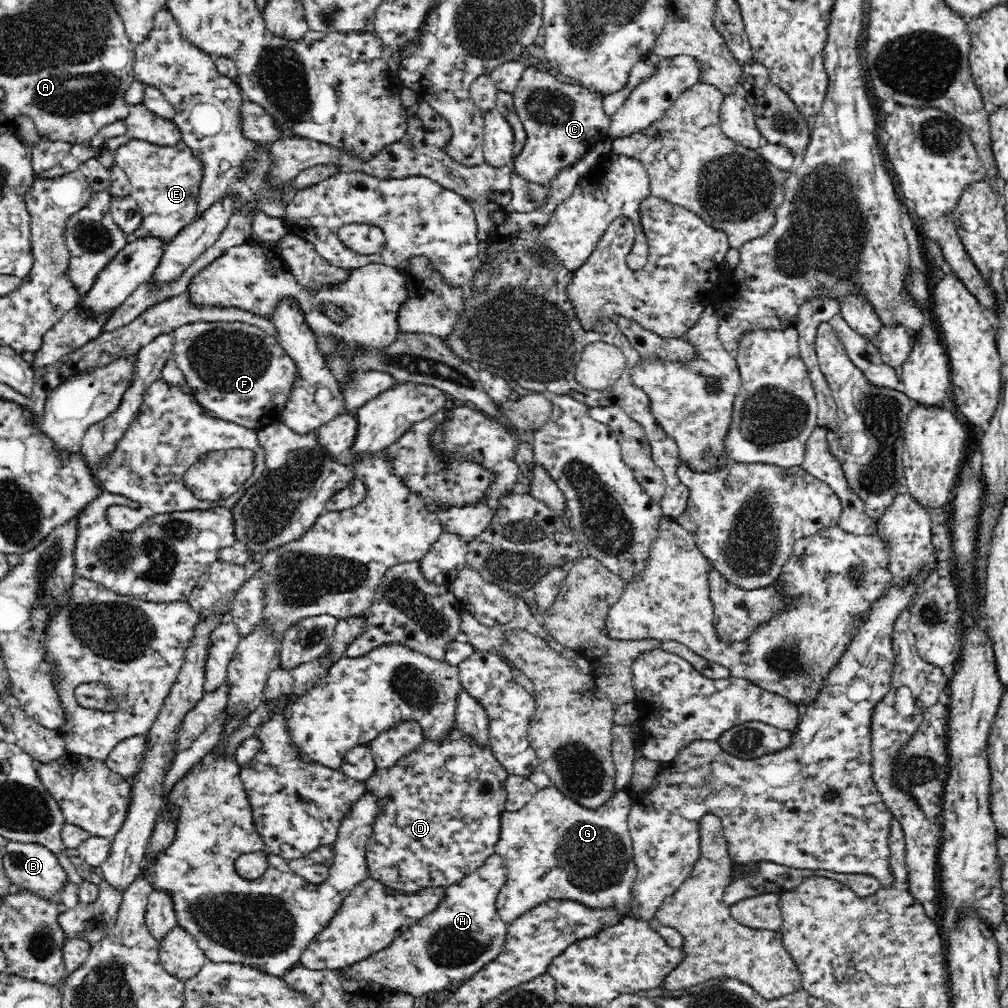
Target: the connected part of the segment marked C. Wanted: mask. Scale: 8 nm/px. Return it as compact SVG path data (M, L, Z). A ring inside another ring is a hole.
M533 64L524 71L518 88L513 92L514 106L528 133L528 140L522 152L515 158L515 167L526 180L544 185L561 168L578 160L580 154L588 152L596 142L609 138L607 130L610 124L608 115L602 110L602 98L598 94L580 86L557 81L551 70L545 72Z

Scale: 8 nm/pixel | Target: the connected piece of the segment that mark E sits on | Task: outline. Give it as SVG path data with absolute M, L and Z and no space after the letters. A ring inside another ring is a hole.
M130 139L115 151L117 167L128 176L133 188L131 198L137 201L144 224L130 241L154 235L170 242L186 226L193 224L198 213L198 196L202 179L205 178L205 160L188 146L178 140L176 144L160 144L140 139Z

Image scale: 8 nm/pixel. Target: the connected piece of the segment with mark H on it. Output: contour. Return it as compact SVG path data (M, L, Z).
M496 852L491 854L480 868L445 887L438 906L409 926L388 948L347 970L358 980L375 980L418 997L468 981L502 954L509 923L498 912L497 898L507 878L504 857Z

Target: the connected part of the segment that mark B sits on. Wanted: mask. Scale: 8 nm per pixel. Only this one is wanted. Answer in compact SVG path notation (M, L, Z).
M8 841L3 865L11 882L19 888L31 888L44 896L55 896L66 880L66 871L57 854L37 842Z

